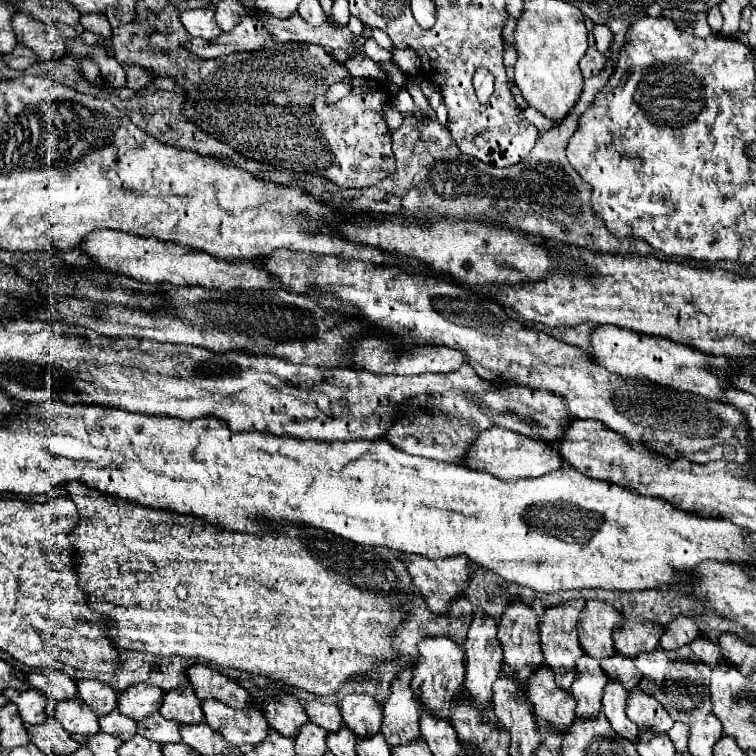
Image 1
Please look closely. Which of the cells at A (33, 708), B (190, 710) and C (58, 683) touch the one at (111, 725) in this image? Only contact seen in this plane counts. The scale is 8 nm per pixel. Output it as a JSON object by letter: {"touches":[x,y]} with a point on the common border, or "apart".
{"A":"apart","B":"apart","C":"apart"}

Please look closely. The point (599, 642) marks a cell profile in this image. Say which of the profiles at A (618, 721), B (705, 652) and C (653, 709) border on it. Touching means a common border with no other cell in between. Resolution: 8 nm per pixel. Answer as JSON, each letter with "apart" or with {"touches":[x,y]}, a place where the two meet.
{"A":"apart","B":"apart","C":"apart"}

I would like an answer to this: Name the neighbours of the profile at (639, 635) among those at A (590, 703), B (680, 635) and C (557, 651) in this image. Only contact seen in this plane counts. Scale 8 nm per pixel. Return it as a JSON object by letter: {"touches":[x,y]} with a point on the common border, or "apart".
{"A":"apart","B":{"touches":[660,637]},"C":"apart"}

